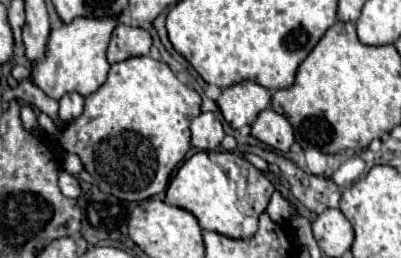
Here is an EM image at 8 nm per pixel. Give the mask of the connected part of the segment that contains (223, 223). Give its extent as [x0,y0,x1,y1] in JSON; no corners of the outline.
[165,151,275,239]

